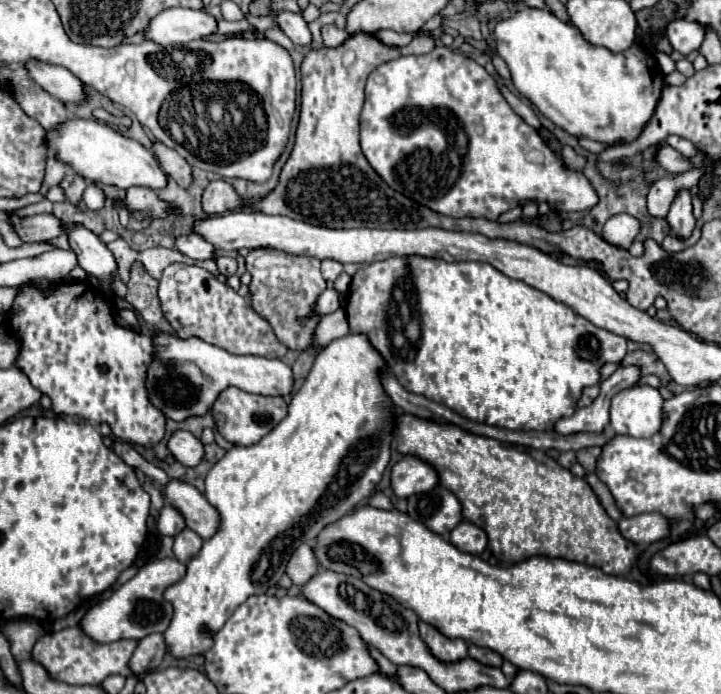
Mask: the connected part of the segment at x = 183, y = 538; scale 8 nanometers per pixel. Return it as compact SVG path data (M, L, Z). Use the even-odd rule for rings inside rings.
M184 528L176 540L174 540L174 556L180 562L188 562L190 558L194 558L194 554L198 554L198 550L202 548L202 538L198 534L194 534L194 530Z

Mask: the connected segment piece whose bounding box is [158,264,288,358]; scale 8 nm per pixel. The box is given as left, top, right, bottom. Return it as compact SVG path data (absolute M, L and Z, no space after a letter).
M170 264L158 286L158 298L166 320L172 324L178 338L202 338L230 354L254 354L264 358L282 358L288 348L282 346L272 330L272 326L258 316L248 302L236 294L228 284L222 284L198 266Z

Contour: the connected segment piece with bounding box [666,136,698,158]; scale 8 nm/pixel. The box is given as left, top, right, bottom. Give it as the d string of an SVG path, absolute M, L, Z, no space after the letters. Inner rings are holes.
M668 136L668 138L666 138L666 144L670 144L672 148L676 148L680 154L684 154L684 156L688 156L688 158L694 158L694 156L698 154L698 148L696 148L690 140L686 140L686 138Z

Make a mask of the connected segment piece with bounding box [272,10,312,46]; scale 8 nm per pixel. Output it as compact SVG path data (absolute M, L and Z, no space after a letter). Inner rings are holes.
M280 10L280 12L272 12L272 16L276 18L280 30L294 42L294 44L302 44L302 46L310 46L310 30L308 24L304 22L302 14L294 14L288 10Z

